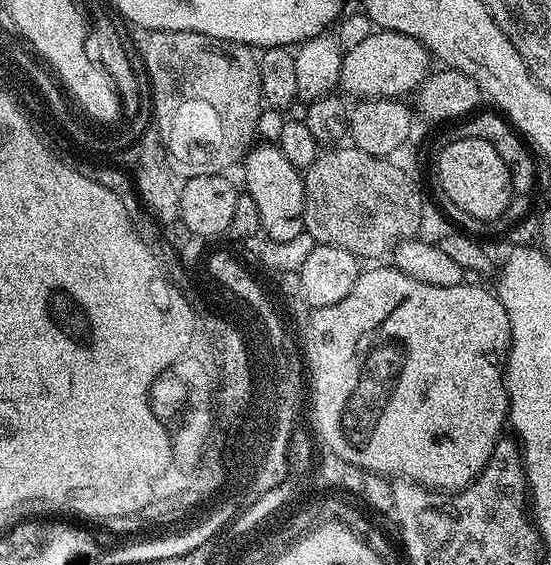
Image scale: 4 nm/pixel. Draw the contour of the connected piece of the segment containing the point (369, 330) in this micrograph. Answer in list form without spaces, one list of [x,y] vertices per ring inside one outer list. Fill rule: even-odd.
[[[370,266],[370,268],[361,273],[356,282],[356,286],[352,286],[352,291],[349,292],[348,298],[340,298],[340,302],[336,302],[336,306],[328,306],[327,308],[315,308],[309,313],[310,325],[306,328],[306,344],[304,343],[304,364],[308,369],[308,408],[314,411],[314,432],[327,444],[328,447],[334,451],[333,455],[337,458],[344,459],[348,463],[354,464],[354,467],[364,473],[378,472],[387,478],[405,478],[413,480],[416,484],[423,484],[427,490],[441,492],[443,494],[453,494],[455,492],[462,492],[478,477],[482,467],[488,462],[488,458],[492,458],[494,447],[497,446],[498,441],[503,439],[505,429],[508,424],[508,417],[510,414],[510,399],[506,393],[506,358],[510,351],[510,319],[504,310],[504,306],[498,300],[497,295],[493,291],[490,292],[486,288],[477,288],[476,285],[470,282],[463,282],[456,286],[438,286],[428,285],[422,281],[417,281],[416,278],[408,277],[395,266],[389,268],[374,268],[378,266]]]

